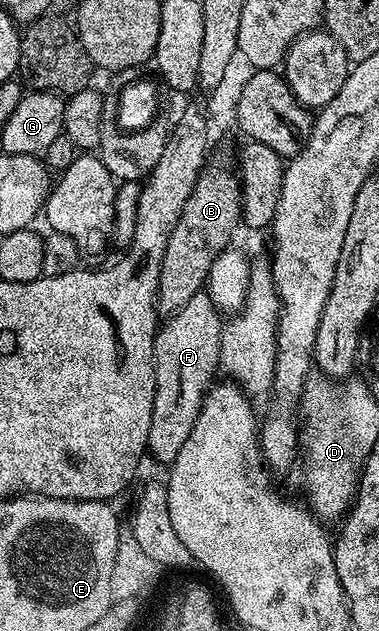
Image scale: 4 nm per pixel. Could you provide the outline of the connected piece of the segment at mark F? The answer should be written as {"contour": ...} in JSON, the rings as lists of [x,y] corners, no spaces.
{"contour":[[[201,291],[182,307],[182,311],[171,314],[168,321],[159,326],[154,343],[154,411],[150,415],[150,435],[147,452],[164,467],[171,466],[182,451],[182,443],[194,431],[198,415],[202,411],[204,397],[213,384],[220,363],[221,310],[217,309],[207,292]]]}

